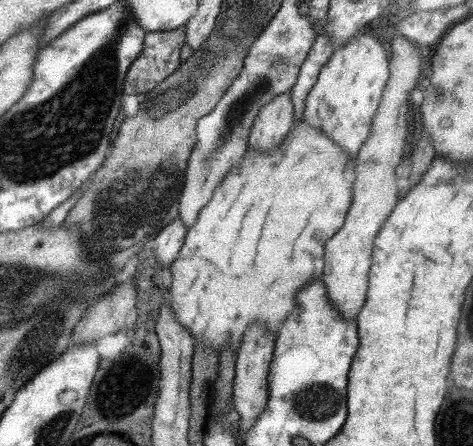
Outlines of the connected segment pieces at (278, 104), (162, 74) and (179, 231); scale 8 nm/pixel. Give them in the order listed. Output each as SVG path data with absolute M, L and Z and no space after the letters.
M283 92L261 106L251 125L247 148L253 152L273 152L289 132L293 120L290 94Z
M185 26L145 33L141 52L125 72L123 94L151 92L180 66L179 52L184 44Z
M175 216L171 222L159 230L159 234L154 238L154 258L159 260L156 269L168 268L175 261L177 252L180 252L180 248L183 246L185 233L186 228L179 220L179 216Z

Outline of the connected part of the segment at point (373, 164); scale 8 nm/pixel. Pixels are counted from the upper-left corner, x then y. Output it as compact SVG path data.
M399 34L399 38L391 39L389 46L392 52L388 62L389 78L387 78L387 82L385 82L385 86L381 90L381 98L379 104L377 104L377 110L375 110L375 114L371 118L369 136L359 146L359 150L357 150L354 158L355 180L352 186L351 204L346 212L341 228L324 242L324 267L321 279L323 279L323 285L325 285L327 297L329 297L329 303L333 305L333 309L337 309L337 313L341 315L341 319L344 322L350 322L351 319L355 322L359 309L365 303L373 239L376 238L381 224L385 222L385 219L398 201L397 193L399 192L395 185L397 176L394 170L399 164L399 160L401 160L403 145L407 135L407 99L409 99L409 93L421 78L419 72L421 72L421 52L423 50L417 48L413 42L409 42L403 36L401 38L401 34Z

